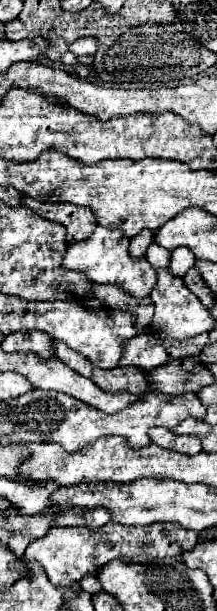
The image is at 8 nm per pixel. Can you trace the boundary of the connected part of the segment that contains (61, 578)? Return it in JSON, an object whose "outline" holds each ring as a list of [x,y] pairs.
{"outline":[[[108,522],[104,530],[88,528],[50,528],[46,536],[34,540],[26,548],[26,562],[42,564],[48,580],[54,586],[70,586],[72,582],[82,580],[88,574],[98,574],[98,570],[110,560],[130,562],[150,562],[154,558],[180,556],[182,552],[198,544],[196,532],[186,532],[178,524],[150,524],[150,526],[122,526]]]}

